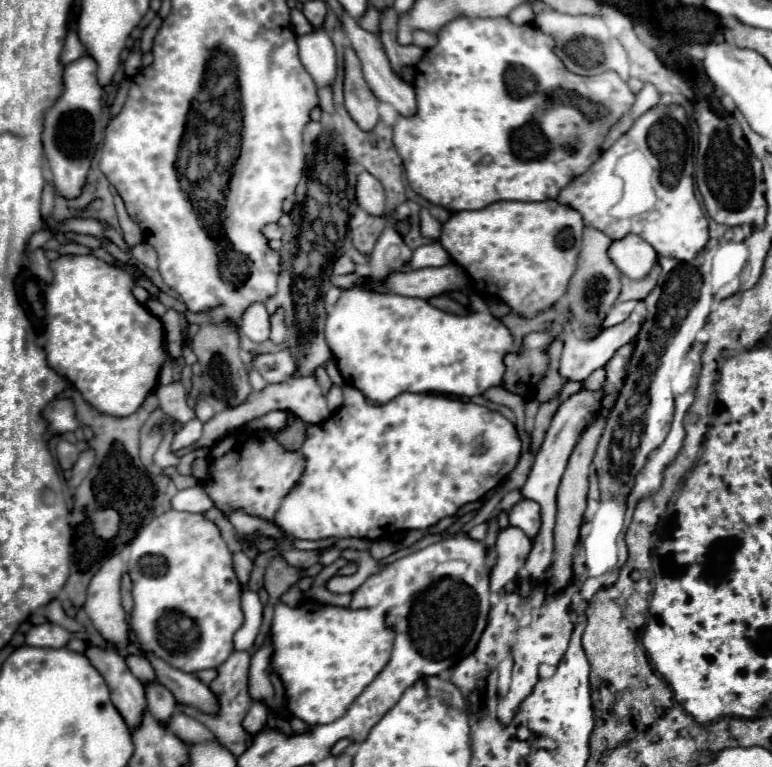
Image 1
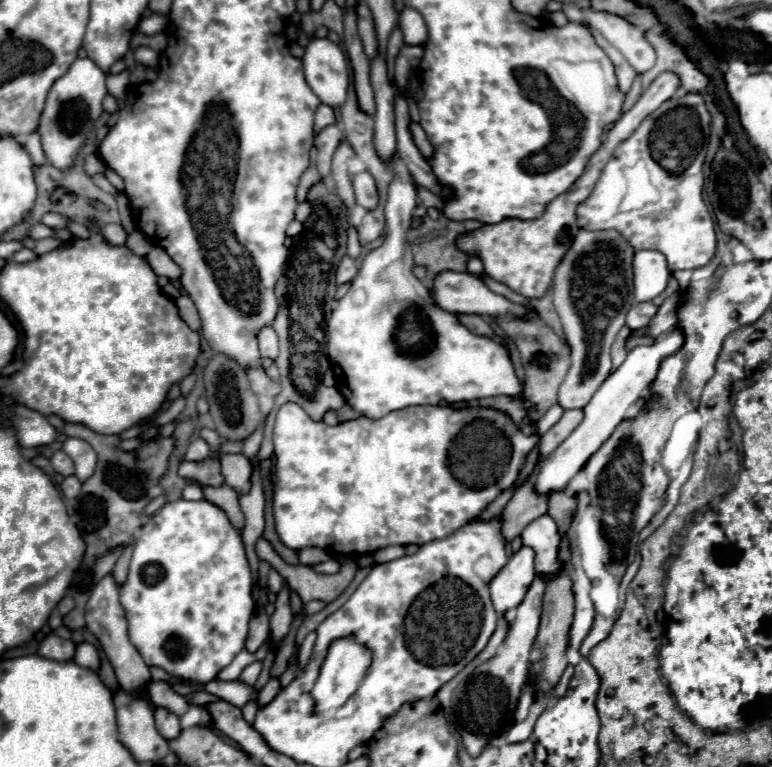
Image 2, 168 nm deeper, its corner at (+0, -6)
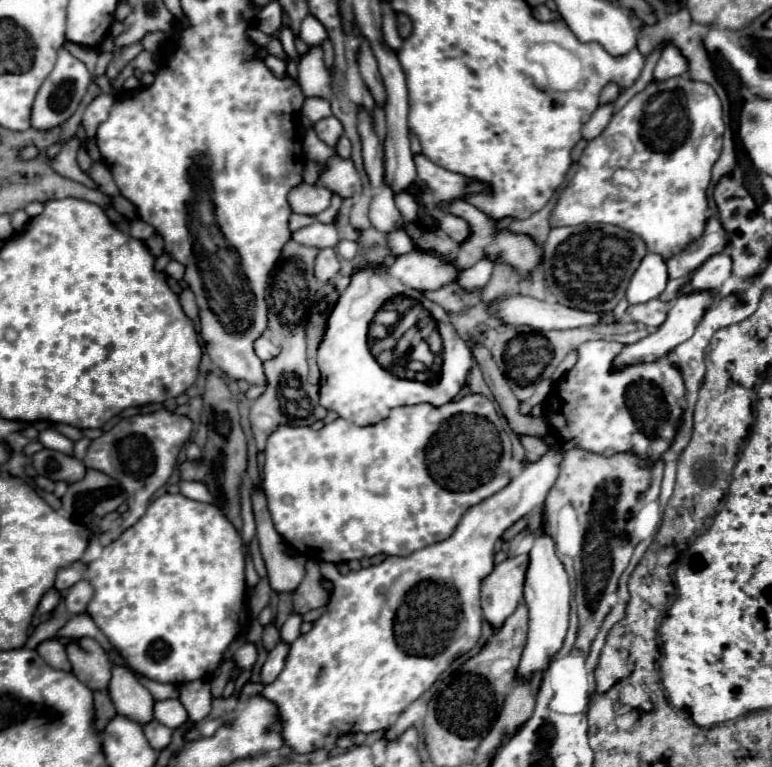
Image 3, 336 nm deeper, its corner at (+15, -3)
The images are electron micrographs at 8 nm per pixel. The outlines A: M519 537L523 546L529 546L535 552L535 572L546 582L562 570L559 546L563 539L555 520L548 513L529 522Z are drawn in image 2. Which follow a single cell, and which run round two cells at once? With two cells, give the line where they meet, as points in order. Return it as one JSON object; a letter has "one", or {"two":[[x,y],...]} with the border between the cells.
{"A":"one"}

